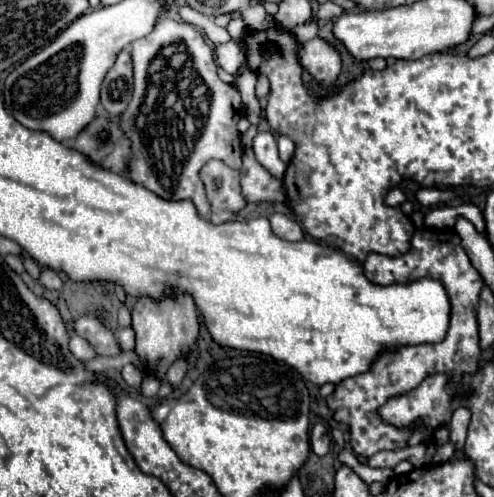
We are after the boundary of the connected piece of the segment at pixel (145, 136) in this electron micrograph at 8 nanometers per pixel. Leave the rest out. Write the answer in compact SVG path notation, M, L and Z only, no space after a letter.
M160 16L154 30L132 42L132 66L134 66L134 96L122 114L122 130L132 140L132 160L128 178L164 200L192 200L198 216L210 218L210 204L204 194L204 184L198 170L210 158L232 158L232 166L242 164L242 144L238 134L238 120L244 116L240 92L234 84L226 84L218 78L218 66L214 64L214 50L206 44L202 32L182 20Z

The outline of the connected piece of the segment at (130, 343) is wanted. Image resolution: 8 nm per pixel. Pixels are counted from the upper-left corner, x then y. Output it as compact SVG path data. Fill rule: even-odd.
M132 326L118 330L118 342L120 342L122 350L132 350L134 348L134 330L132 330Z

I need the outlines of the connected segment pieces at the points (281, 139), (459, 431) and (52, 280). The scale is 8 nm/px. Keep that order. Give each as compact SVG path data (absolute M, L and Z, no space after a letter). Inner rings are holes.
M278 136L278 152L280 152L280 160L288 164L290 158L294 156L294 142L288 136Z
M458 408L458 410L452 414L452 422L450 422L450 442L454 444L456 454L458 454L458 452L462 450L462 446L464 446L468 422L470 422L470 410Z
M50 268L40 274L40 284L42 284L44 288L62 290L62 278L58 276L58 272L54 272L54 270L50 270Z

